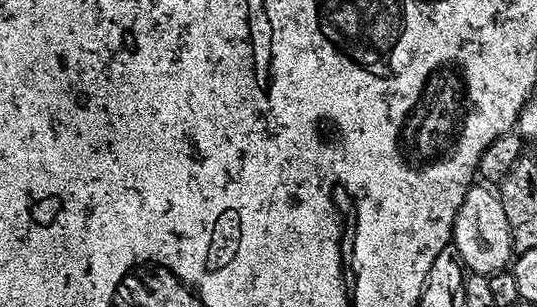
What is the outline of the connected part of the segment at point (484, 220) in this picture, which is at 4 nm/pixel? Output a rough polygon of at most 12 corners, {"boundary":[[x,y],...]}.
{"boundary":[[475,184],[453,245],[472,274],[498,274],[516,253],[498,193]]}

